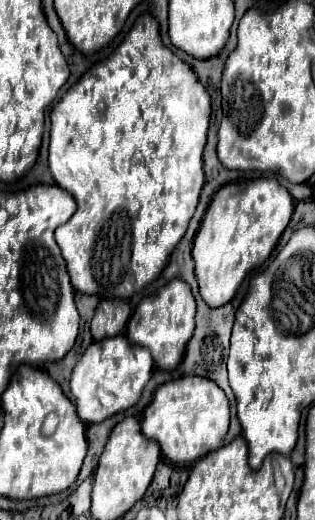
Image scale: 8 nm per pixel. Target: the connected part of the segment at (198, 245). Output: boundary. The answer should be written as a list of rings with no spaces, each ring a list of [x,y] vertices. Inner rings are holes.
[[[277,179],[227,183],[215,193],[193,243],[195,275],[199,279],[201,297],[205,297],[209,307],[229,303],[247,277],[245,273],[261,267],[269,259],[293,209],[293,197]]]

